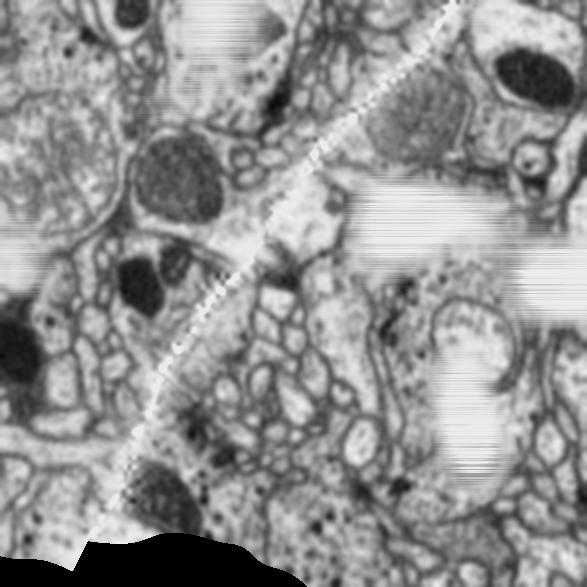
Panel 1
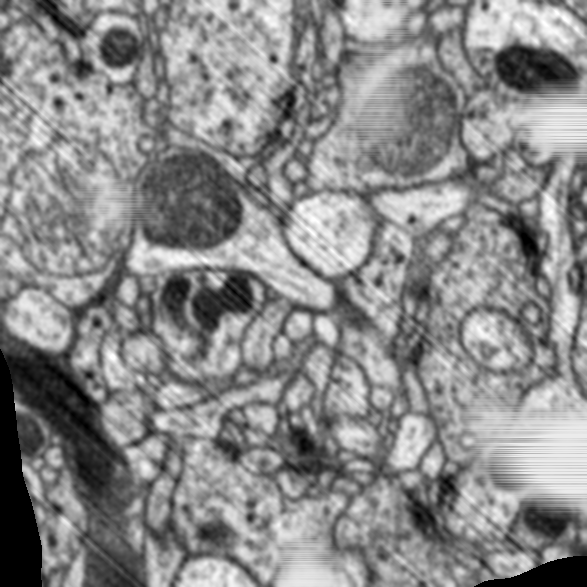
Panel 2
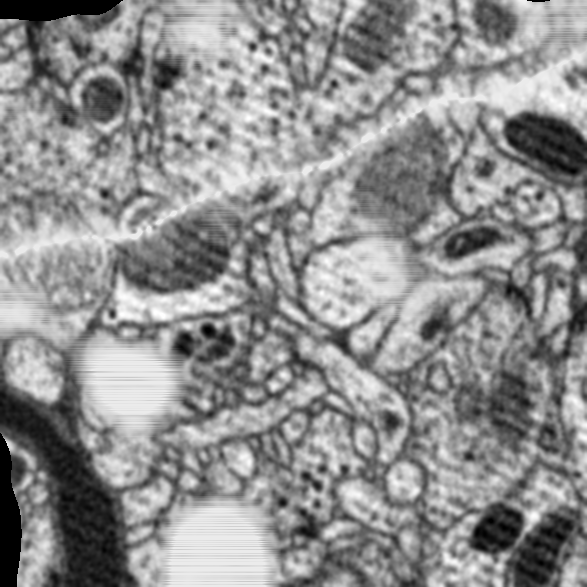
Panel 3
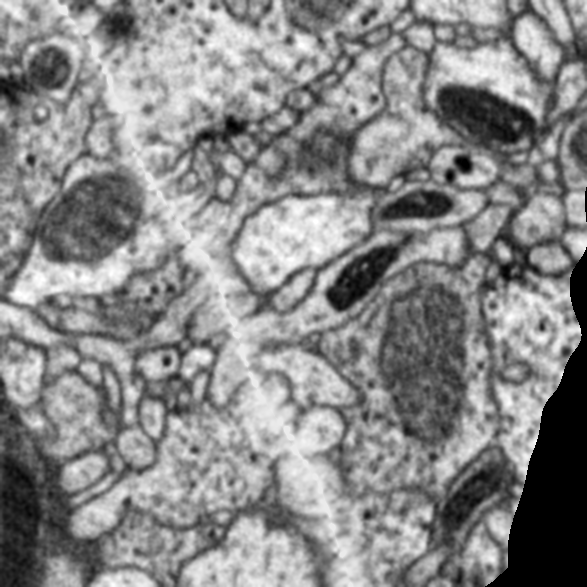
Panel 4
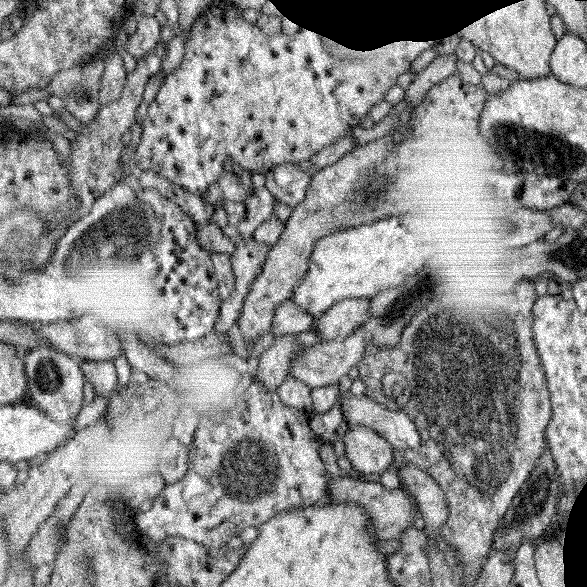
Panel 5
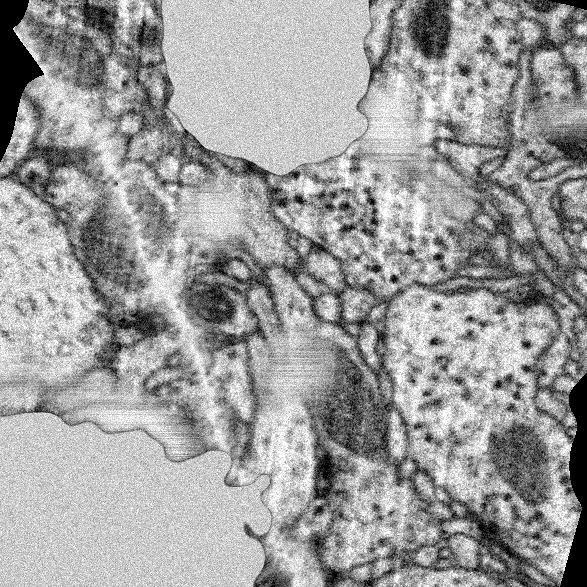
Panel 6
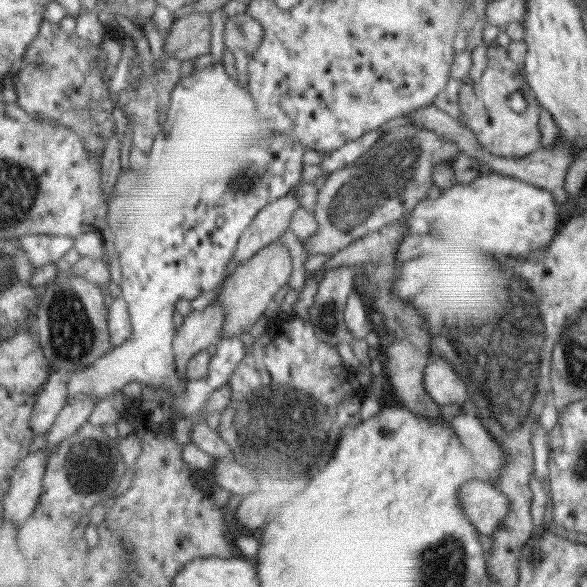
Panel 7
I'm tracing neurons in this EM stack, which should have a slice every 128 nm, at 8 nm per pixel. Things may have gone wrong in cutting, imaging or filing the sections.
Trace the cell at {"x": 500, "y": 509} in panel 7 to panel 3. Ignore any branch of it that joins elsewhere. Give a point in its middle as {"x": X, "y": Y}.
{"x": 363, "y": 501}

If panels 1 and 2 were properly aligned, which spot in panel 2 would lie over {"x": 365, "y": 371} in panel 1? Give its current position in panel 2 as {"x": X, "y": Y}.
{"x": 397, "y": 383}

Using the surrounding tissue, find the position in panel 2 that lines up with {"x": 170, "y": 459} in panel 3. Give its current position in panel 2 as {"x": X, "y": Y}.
{"x": 187, "y": 413}

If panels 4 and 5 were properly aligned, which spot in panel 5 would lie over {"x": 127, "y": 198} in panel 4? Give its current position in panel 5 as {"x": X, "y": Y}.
{"x": 156, "y": 220}

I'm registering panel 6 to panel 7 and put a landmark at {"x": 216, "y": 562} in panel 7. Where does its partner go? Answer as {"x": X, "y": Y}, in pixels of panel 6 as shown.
{"x": 25, "y": 150}

